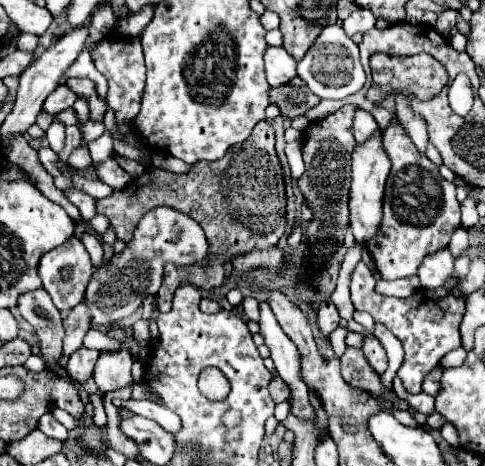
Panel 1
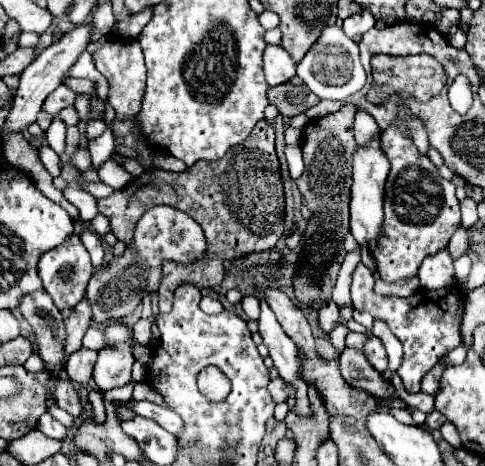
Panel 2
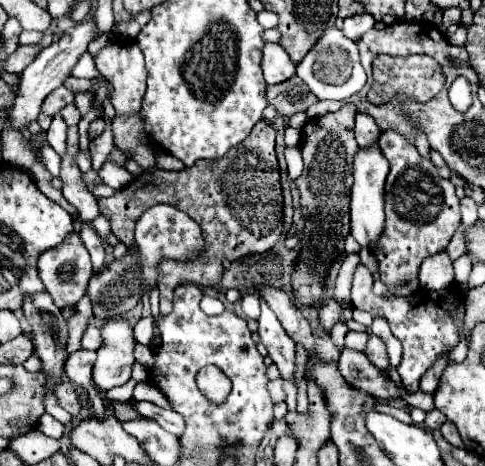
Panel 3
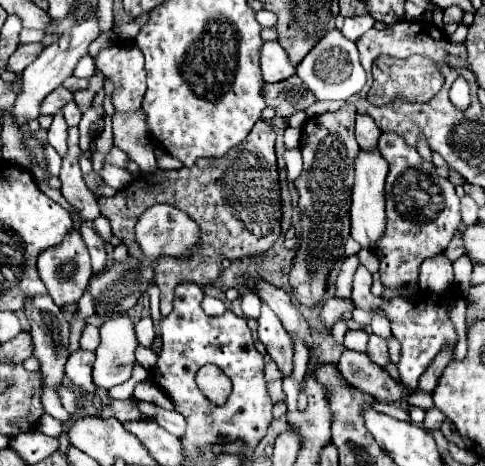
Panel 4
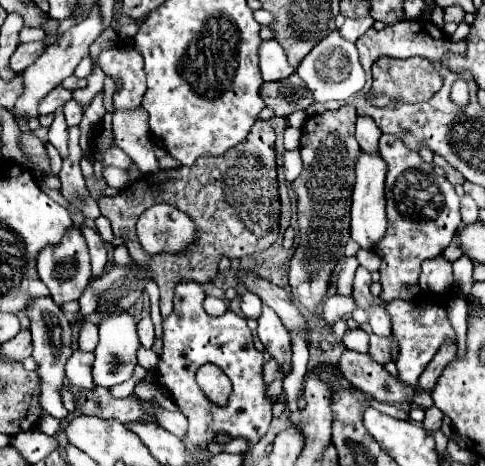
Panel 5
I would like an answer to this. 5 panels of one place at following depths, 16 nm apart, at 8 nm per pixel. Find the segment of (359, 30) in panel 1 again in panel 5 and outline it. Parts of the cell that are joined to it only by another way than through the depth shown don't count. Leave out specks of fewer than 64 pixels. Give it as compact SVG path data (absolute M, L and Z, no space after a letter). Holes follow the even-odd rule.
M346 18L346 22L342 24L342 28L338 32L340 32L342 38L356 42L372 24L374 24L374 18L356 18L356 20Z

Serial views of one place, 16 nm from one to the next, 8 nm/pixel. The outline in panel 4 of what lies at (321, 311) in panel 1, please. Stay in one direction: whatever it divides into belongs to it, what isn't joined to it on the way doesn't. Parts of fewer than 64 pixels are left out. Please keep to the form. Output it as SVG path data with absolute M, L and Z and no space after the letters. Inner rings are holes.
M330 296L324 300L322 304L322 312L320 318L324 320L324 324L328 328L332 328L346 312L352 312L356 306L352 304L352 298L338 298L338 296Z

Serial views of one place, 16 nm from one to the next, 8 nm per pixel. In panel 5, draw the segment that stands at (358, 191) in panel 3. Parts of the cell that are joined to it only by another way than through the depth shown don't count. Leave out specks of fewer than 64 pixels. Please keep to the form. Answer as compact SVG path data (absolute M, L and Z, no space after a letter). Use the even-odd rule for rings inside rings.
M362 152L356 162L356 182L352 190L352 240L364 248L374 250L374 246L386 236L386 200L384 200L384 176L386 166L380 154L366 154Z

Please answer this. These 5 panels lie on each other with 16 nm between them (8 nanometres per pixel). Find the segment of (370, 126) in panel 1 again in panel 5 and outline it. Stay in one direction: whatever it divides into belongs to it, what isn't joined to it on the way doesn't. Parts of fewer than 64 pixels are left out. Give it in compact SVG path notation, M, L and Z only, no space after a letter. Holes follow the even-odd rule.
M358 116L358 122L356 122L356 140L358 140L358 144L360 144L360 148L364 152L378 152L380 136L382 136L382 132L380 132L380 128L376 126L376 122L372 118Z

